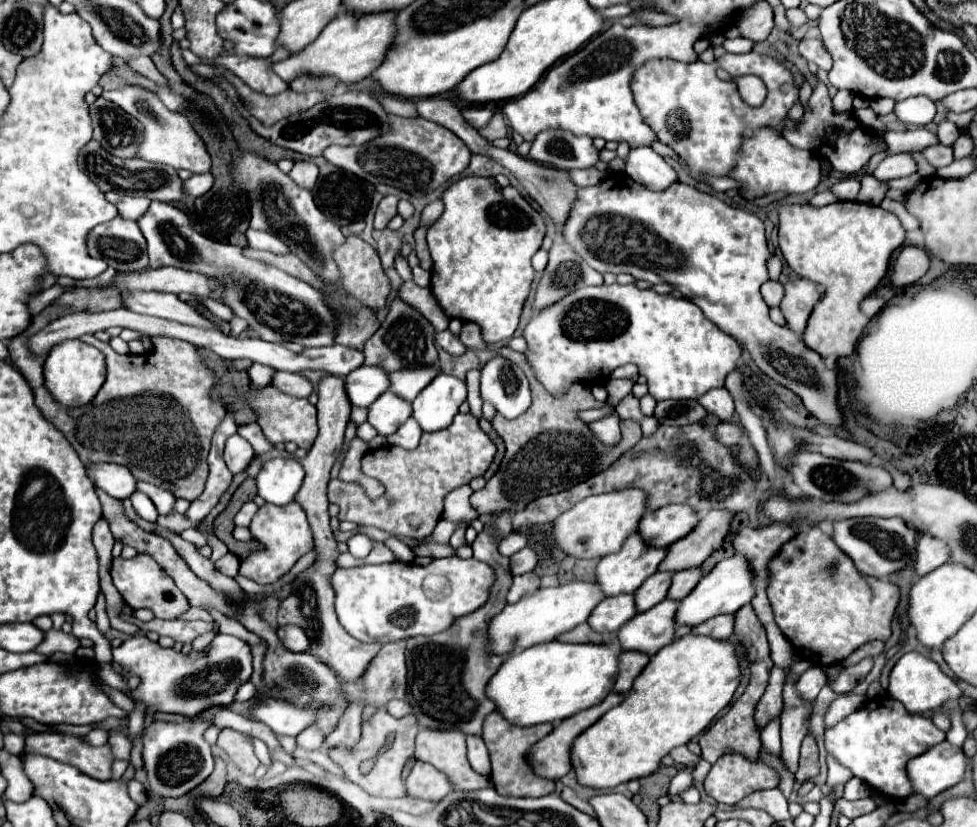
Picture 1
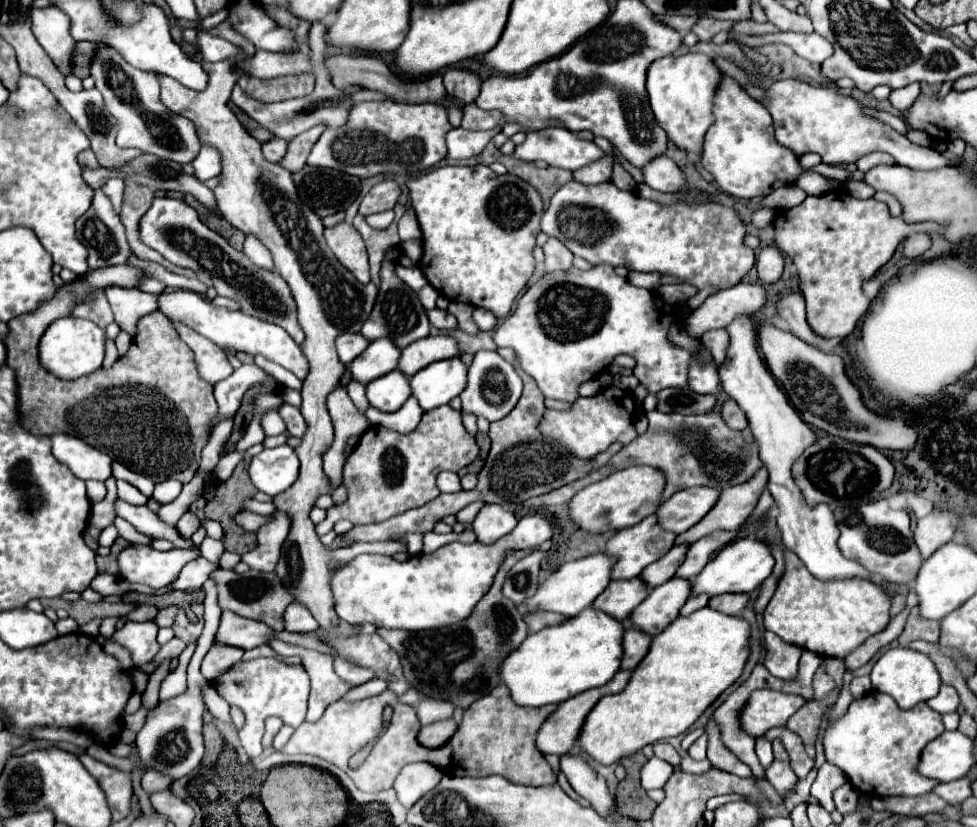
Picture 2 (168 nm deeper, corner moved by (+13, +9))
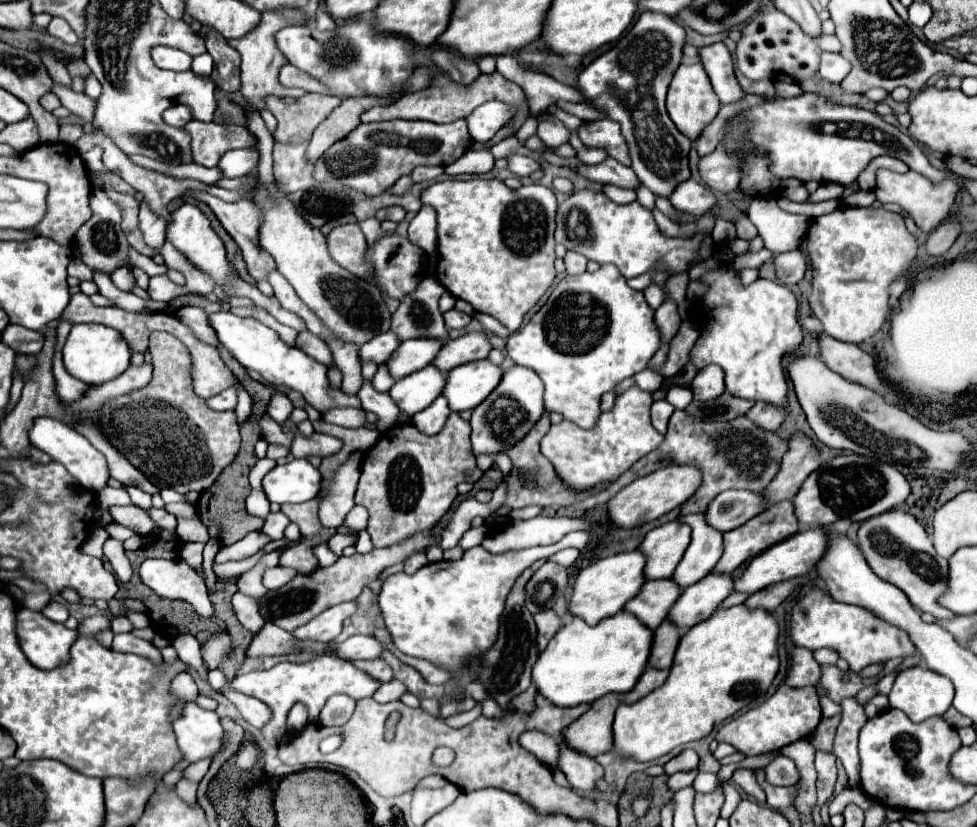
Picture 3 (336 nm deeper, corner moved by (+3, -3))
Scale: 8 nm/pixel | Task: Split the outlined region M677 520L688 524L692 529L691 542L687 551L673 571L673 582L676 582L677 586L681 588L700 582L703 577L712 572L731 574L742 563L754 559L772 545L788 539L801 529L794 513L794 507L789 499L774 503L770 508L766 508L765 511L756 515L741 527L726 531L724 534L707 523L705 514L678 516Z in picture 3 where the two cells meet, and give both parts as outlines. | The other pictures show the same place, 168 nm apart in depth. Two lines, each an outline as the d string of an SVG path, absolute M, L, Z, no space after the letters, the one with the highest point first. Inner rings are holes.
M785 499L774 503L770 508L766 508L765 511L756 515L741 527L736 527L736 529L731 529L723 534L723 555L721 555L716 568L713 568L713 572L731 574L742 563L754 559L772 545L776 545L776 543L780 543L780 541L796 534L800 529L791 500Z
M705 514L678 516L692 529L691 542L673 571L673 582L681 588L698 583L713 572L723 555L723 534L707 523Z

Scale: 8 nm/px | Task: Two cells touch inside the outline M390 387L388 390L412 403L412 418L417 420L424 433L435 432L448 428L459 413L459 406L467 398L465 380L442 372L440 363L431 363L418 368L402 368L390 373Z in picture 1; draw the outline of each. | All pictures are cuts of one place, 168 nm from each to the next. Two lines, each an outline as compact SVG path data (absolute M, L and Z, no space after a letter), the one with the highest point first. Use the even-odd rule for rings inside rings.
M438 362L418 368L402 368L390 373L391 384L388 390L412 403L424 386L428 386L441 371Z
M440 372L412 402L412 418L424 433L448 428L467 398L465 380Z

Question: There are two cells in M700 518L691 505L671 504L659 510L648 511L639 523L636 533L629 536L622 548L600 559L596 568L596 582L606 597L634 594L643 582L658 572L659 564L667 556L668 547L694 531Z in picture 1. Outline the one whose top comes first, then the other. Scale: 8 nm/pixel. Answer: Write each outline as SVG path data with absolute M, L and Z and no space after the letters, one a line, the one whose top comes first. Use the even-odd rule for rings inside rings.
M671 504L646 512L637 532L649 545L664 548L694 531L699 521L700 518L691 505Z
M638 532L633 533L618 552L600 559L596 568L596 582L599 583L606 597L634 594L647 578L658 572L659 564L663 563L667 553L668 547L661 548L649 545Z

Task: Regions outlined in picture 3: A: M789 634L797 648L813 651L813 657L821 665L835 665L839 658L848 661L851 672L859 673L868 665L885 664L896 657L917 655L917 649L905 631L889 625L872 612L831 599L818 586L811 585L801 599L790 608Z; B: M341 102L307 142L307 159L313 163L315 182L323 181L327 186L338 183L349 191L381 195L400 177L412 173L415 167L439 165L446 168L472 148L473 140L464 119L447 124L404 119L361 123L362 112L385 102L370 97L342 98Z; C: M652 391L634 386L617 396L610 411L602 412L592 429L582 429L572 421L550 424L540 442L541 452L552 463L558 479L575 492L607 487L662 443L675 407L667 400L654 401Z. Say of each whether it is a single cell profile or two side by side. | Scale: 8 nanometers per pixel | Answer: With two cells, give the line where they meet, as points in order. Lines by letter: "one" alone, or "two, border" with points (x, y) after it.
A: two, border (813, 652), (816, 649), (828, 646), (833, 648), (840, 657)
B: two, border (361, 124), (356, 125), (336, 140), (313, 163)
C: two, border (654, 401), (650, 406), (650, 422), (663, 436)

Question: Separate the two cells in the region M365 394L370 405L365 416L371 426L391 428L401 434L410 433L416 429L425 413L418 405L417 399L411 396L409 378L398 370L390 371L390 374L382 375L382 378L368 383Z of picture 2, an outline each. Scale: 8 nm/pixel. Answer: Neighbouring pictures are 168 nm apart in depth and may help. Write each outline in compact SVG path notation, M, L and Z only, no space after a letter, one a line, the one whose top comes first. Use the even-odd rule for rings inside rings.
M390 371L390 374L368 383L365 394L370 407L377 411L398 411L411 396L409 378L401 371Z
M410 396L398 411L380 412L374 407L368 407L365 416L371 426L391 428L392 431L405 434L416 429L424 413L417 399Z

